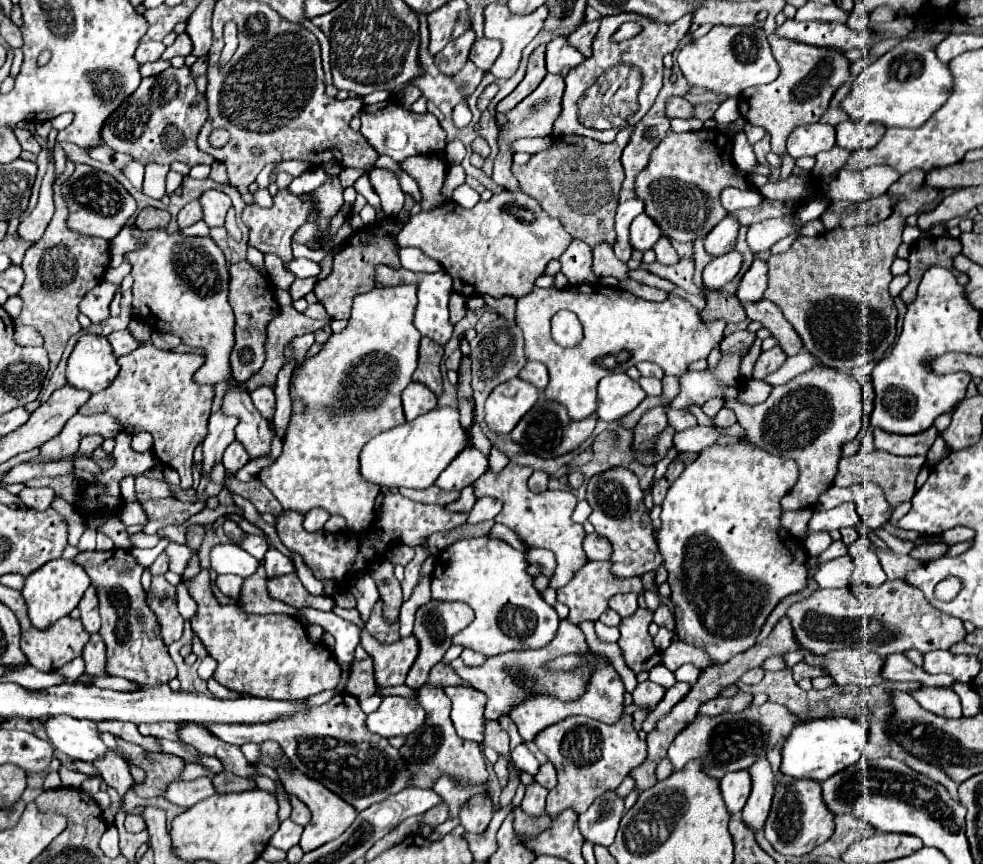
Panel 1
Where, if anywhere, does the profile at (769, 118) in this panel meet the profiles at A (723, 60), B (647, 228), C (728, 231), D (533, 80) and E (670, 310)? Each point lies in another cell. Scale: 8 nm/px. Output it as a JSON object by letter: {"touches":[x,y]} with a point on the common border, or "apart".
{"A":{"touches":[777,64]},"B":"apart","C":"apart","D":"apart","E":"apart"}

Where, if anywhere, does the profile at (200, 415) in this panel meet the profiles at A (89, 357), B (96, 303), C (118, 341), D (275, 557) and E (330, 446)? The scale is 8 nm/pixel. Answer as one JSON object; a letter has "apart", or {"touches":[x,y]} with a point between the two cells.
{"A":{"touches":[112,380]},"B":"apart","C":{"touches":[129,353]},"D":"apart","E":"apart"}

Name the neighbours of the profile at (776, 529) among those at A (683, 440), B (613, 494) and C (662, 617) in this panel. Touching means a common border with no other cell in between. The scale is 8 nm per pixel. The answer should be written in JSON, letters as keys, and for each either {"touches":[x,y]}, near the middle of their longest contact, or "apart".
{"A":{"touches":[707,447]},"B":{"touches":[658,548]},"C":{"touches":[674,621]}}

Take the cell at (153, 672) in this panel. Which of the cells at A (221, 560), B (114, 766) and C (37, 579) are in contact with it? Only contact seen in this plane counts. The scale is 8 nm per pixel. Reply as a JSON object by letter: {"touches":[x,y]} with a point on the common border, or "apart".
{"A":"apart","B":"apart","C":{"touches":[83,570]}}

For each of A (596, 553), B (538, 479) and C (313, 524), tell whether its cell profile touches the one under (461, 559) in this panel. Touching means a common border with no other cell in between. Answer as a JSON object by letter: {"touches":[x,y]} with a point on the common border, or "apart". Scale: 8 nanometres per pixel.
{"A":"apart","B":"apart","C":"apart"}

